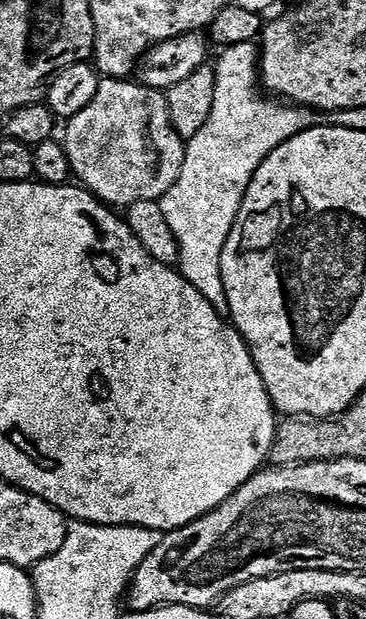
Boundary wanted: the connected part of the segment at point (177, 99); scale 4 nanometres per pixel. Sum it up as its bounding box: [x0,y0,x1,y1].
[160,42,315,311]

